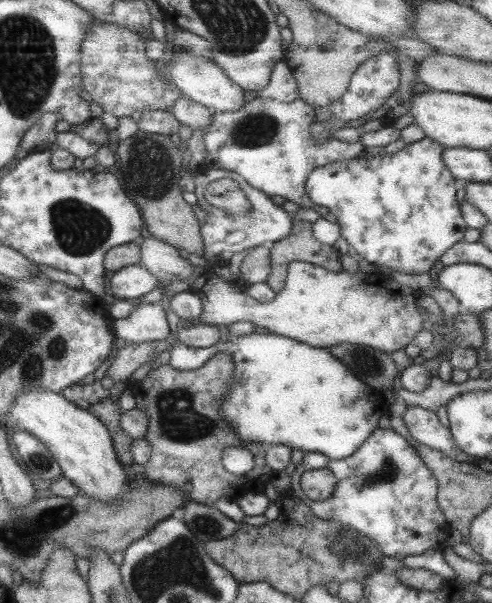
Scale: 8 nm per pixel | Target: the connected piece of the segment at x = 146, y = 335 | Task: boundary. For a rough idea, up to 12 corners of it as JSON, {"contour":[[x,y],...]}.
{"contour":[[137,303],[116,319],[115,336],[128,343],[170,338],[161,303]]}

